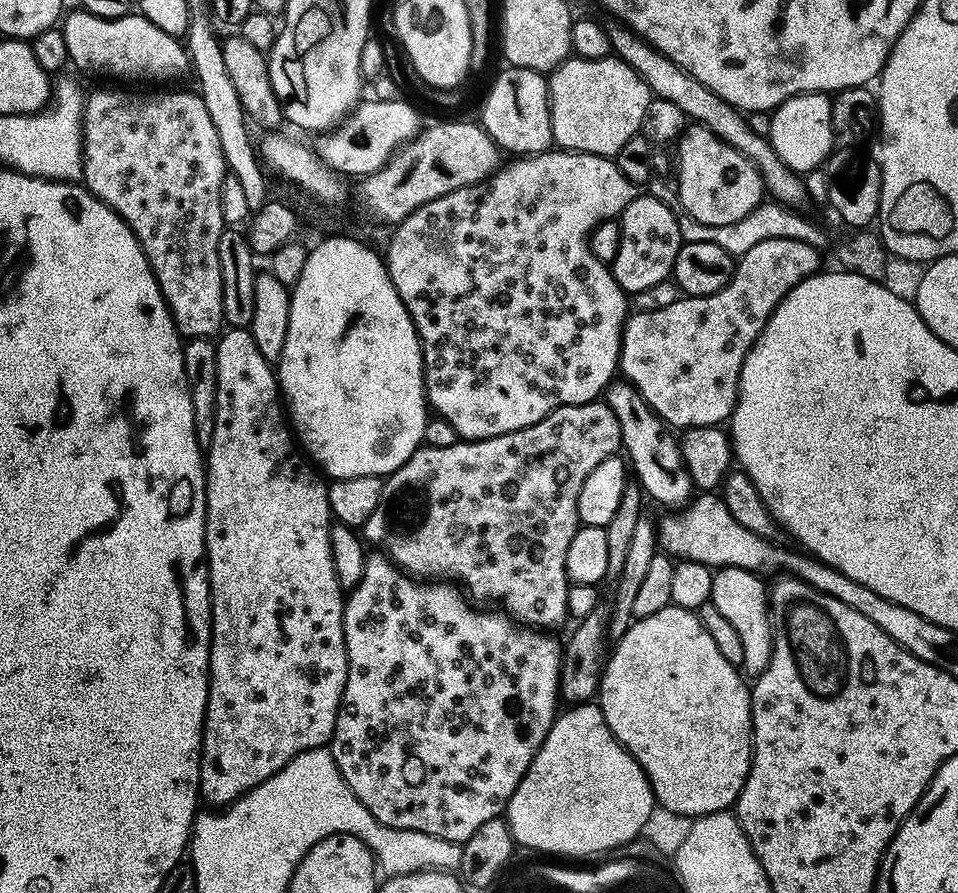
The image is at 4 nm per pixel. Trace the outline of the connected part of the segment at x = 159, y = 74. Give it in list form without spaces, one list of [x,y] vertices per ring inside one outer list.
[[[74,8],[63,17],[61,31],[65,38],[65,44],[67,46],[67,52],[69,61],[72,64],[76,64],[78,67],[84,70],[102,70],[104,72],[110,72],[112,74],[118,74],[120,76],[128,76],[130,78],[148,78],[150,80],[168,80],[164,82],[170,82],[172,78],[176,78],[190,70],[190,57],[187,51],[187,47],[175,36],[168,35],[164,30],[160,30],[158,26],[155,26],[149,19],[140,15],[138,12],[131,12],[127,16],[123,16],[120,19],[106,20],[100,16],[94,15],[92,12],[87,12],[81,8]]]

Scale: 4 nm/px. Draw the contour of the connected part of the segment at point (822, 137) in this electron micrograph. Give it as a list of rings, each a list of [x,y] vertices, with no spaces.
[[[801,92],[798,96],[785,98],[772,109],[766,133],[768,142],[772,145],[774,154],[778,154],[778,158],[782,158],[782,162],[786,162],[792,172],[812,172],[832,155],[832,102],[833,97],[823,92]]]

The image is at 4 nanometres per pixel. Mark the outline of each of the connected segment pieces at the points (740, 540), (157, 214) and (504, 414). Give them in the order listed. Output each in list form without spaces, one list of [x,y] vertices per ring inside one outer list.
[[[697,495],[683,510],[673,512],[676,513],[661,522],[660,538],[658,537],[659,547],[669,557],[702,562],[713,570],[738,566],[755,573],[789,572],[790,575],[797,576],[802,583],[809,584],[809,589],[823,592],[826,596],[837,596],[864,616],[877,615],[878,597],[870,589],[861,584],[855,584],[853,580],[847,580],[838,570],[821,564],[819,560],[807,554],[801,554],[799,551],[791,552],[780,544],[772,544],[776,542],[767,536],[752,533],[735,521],[734,515],[719,495]]]
[[[168,86],[168,87],[165,87],[165,88],[168,88],[168,89],[166,89],[166,90],[165,90],[165,92],[127,92],[127,90],[126,90],[126,89],[124,89],[124,88],[100,88],[100,89],[98,89],[98,90],[97,90],[97,92],[92,92],[92,93],[90,93],[90,94],[89,94],[89,93],[87,93],[87,95],[85,95],[85,96],[84,96],[84,115],[83,115],[83,117],[82,117],[82,139],[83,139],[83,141],[84,141],[84,160],[83,160],[83,163],[82,163],[82,184],[83,184],[83,187],[85,187],[85,188],[87,188],[87,189],[88,189],[88,191],[89,191],[89,192],[91,192],[91,193],[92,193],[92,195],[93,195],[93,196],[95,196],[95,197],[96,197],[96,199],[97,199],[97,200],[100,200],[100,201],[101,201],[101,202],[102,202],[102,203],[103,203],[103,204],[105,204],[105,205],[106,205],[106,207],[108,207],[108,208],[109,208],[109,209],[110,209],[110,211],[112,211],[112,212],[117,212],[117,214],[118,214],[118,215],[120,215],[120,217],[121,217],[121,218],[122,218],[122,219],[124,219],[124,222],[125,222],[125,224],[127,224],[127,225],[128,225],[128,228],[129,228],[129,229],[130,229],[130,230],[131,230],[131,231],[132,231],[132,232],[133,232],[133,234],[135,234],[135,236],[136,236],[136,241],[137,241],[137,242],[138,242],[138,243],[139,243],[139,244],[140,244],[140,249],[141,249],[141,250],[142,250],[142,251],[144,251],[144,253],[145,253],[145,254],[146,254],[146,258],[147,258],[147,259],[148,259],[148,265],[150,265],[150,266],[151,266],[151,267],[152,267],[152,270],[153,270],[153,272],[155,272],[155,273],[156,273],[156,281],[157,281],[157,282],[158,282],[158,286],[159,286],[159,287],[160,287],[160,293],[161,293],[161,294],[163,294],[163,295],[164,295],[164,301],[165,301],[165,302],[166,302],[166,303],[167,303],[167,304],[168,304],[168,310],[169,310],[169,312],[171,312],[171,314],[172,314],[172,320],[173,320],[173,321],[174,321],[174,323],[176,323],[176,329],[178,329],[178,331],[180,331],[180,335],[181,335],[181,337],[184,337],[184,338],[187,338],[187,339],[188,339],[188,340],[208,340],[208,339],[209,339],[209,338],[216,338],[216,337],[219,337],[219,335],[220,335],[220,333],[221,333],[221,331],[222,331],[222,329],[223,329],[223,328],[224,328],[224,327],[225,327],[225,324],[226,324],[226,321],[225,321],[225,318],[224,318],[224,295],[223,295],[223,294],[222,294],[222,266],[221,266],[221,265],[220,265],[220,263],[219,263],[219,262],[218,262],[218,242],[219,242],[219,241],[220,241],[220,239],[221,239],[221,238],[222,238],[222,234],[223,234],[223,233],[224,233],[224,232],[225,232],[225,230],[226,230],[226,221],[225,221],[225,218],[224,218],[224,182],[225,182],[225,179],[226,179],[226,165],[225,165],[225,163],[224,163],[224,154],[223,154],[223,152],[222,152],[222,142],[221,142],[221,141],[220,141],[220,138],[219,138],[219,136],[218,136],[218,130],[217,130],[217,129],[216,129],[216,127],[215,127],[215,126],[214,126],[214,118],[210,118],[210,110],[206,110],[206,102],[205,102],[205,101],[204,101],[204,99],[202,99],[202,98],[201,98],[201,97],[200,97],[200,93],[199,93],[199,91],[196,91],[196,90],[192,90],[192,92],[183,92],[183,90],[182,90],[182,89],[180,89],[180,88],[170,88],[170,87],[174,87],[174,86]]]
[[[549,150],[516,158],[513,164],[497,167],[491,174],[452,192],[420,204],[405,220],[391,229],[388,249],[382,259],[392,279],[398,298],[406,306],[424,352],[424,390],[427,403],[437,417],[454,426],[457,437],[466,440],[485,440],[505,436],[514,430],[542,422],[555,408],[571,404],[590,404],[605,391],[617,375],[620,362],[620,339],[624,322],[630,315],[629,297],[612,276],[611,267],[592,251],[590,237],[604,221],[615,221],[625,206],[638,194],[637,185],[631,184],[618,170],[615,159],[589,152]]]

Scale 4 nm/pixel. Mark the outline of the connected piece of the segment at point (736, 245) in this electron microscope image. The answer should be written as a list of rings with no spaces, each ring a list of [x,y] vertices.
[[[654,176],[648,183],[648,192],[649,195],[670,206],[672,212],[677,216],[679,215],[677,220],[679,222],[680,239],[683,243],[714,242],[715,245],[722,246],[724,250],[736,258],[743,256],[751,247],[758,246],[759,242],[764,242],[768,238],[794,238],[795,241],[806,242],[807,245],[821,250],[827,249],[826,246],[830,242],[830,238],[824,229],[794,213],[797,211],[772,200],[762,202],[745,218],[739,219],[738,222],[727,223],[726,226],[706,226],[705,223],[698,222],[688,213],[683,213],[680,198],[675,187],[669,181],[667,183],[659,176]]]

